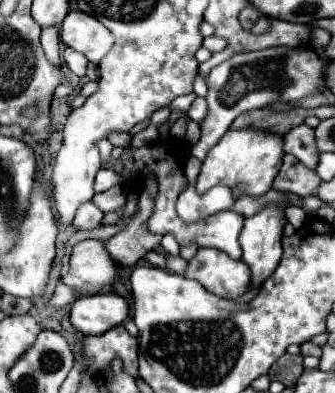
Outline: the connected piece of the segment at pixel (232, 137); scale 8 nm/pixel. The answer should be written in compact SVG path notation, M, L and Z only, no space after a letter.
M228 129L222 135L220 143L216 143L212 151L208 151L196 181L196 191L206 193L214 185L226 185L232 189L236 183L244 183L246 195L264 195L272 187L272 181L280 169L282 157L284 157L282 135L256 131L256 129Z

